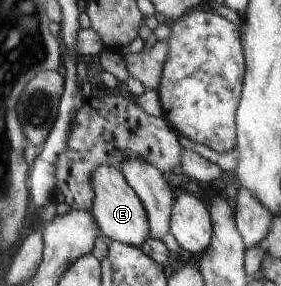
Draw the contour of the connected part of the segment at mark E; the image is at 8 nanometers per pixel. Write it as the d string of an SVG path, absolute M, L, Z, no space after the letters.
M101 165L91 173L90 179L94 192L91 210L98 230L113 241L141 248L150 238L149 216L142 199L131 188L124 174L118 168Z

